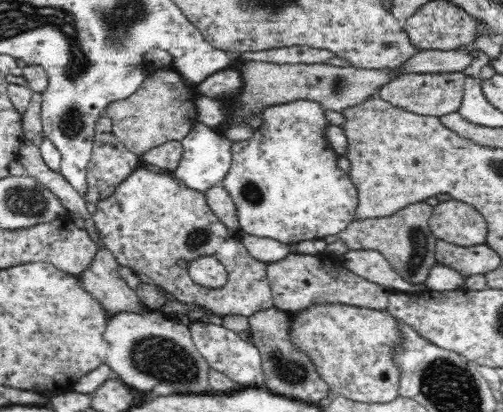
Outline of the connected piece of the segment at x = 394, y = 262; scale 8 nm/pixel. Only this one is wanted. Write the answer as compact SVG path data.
M425 201L406 206L392 217L372 218L362 221L351 221L349 226L338 234L350 250L376 250L393 266L393 270L406 282L424 288L424 285L436 264L435 247L437 237L428 225L434 206Z

